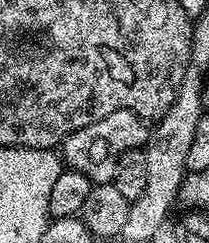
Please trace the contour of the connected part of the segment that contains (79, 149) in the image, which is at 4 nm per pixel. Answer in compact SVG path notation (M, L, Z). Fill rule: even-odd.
M127 109L107 113L99 121L71 133L61 144L59 151L64 162L74 171L82 171L96 184L112 184L117 177L118 163L129 150L144 148L149 142L151 127L146 120L139 118Z

